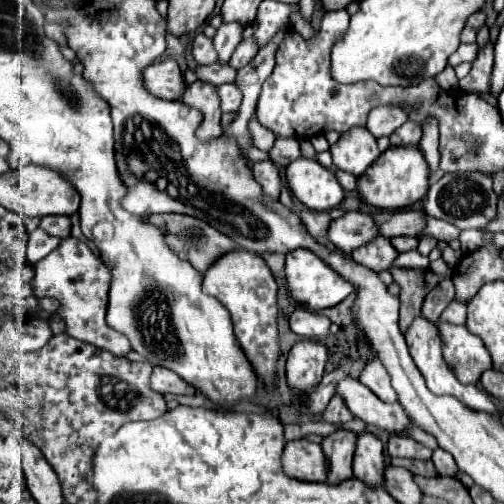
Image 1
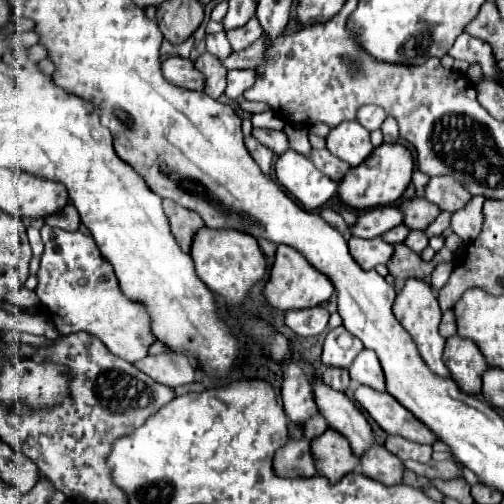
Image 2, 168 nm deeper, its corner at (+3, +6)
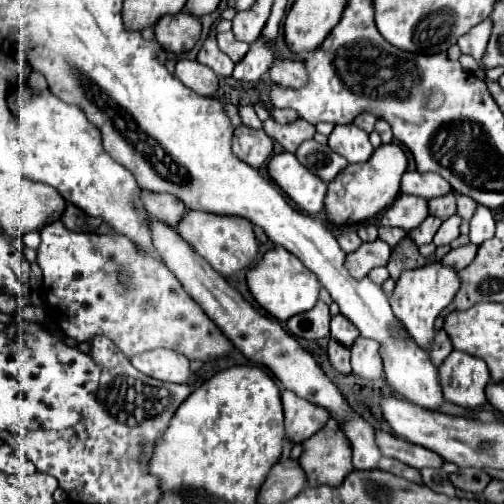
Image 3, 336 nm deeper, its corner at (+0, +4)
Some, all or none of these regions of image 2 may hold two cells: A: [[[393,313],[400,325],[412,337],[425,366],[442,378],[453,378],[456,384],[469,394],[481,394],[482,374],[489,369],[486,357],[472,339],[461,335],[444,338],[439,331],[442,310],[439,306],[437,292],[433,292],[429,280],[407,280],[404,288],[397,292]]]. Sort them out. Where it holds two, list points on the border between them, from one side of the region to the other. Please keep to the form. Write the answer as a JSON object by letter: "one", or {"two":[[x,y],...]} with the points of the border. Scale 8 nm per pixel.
{"A":{"two":[[446,338],[441,358],[452,377]]}}

